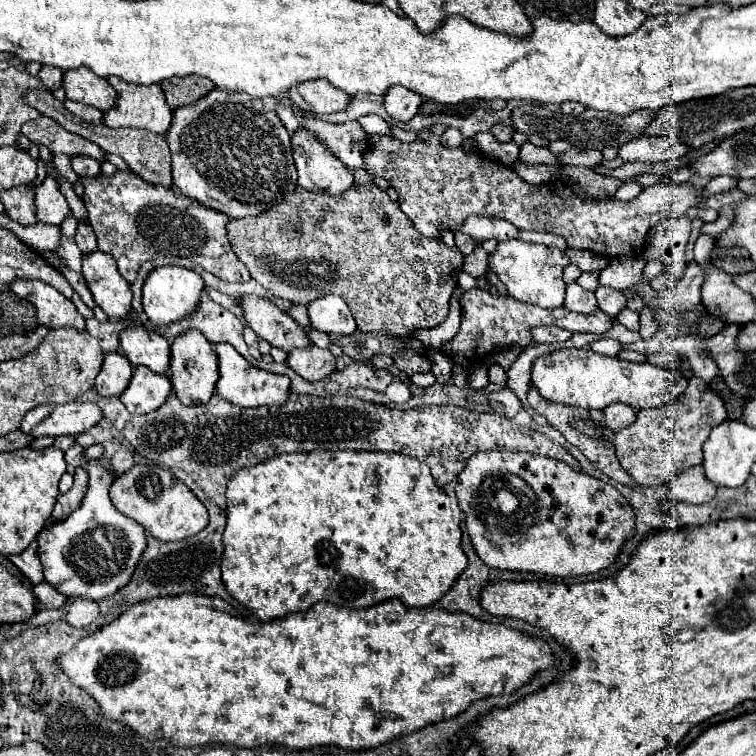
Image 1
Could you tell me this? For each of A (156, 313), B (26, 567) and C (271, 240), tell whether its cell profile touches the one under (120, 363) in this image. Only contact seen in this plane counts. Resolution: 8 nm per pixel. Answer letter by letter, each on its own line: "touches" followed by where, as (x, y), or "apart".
A: apart
B: apart
C: apart

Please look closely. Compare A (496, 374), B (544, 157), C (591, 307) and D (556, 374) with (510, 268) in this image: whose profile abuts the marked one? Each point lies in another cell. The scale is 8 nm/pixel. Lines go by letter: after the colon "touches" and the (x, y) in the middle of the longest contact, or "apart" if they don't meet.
A: apart
B: apart
C: touches (564, 295)
D: apart

